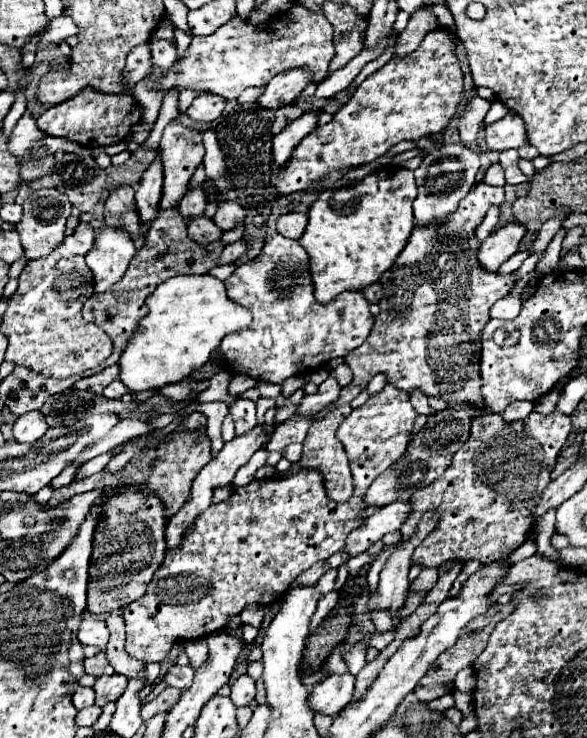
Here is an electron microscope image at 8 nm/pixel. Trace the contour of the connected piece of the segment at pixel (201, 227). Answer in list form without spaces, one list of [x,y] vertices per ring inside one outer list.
[[[201,216],[197,218],[197,222],[189,222],[187,224],[187,230],[189,230],[189,238],[197,244],[211,244],[211,242],[217,242],[223,234],[221,228],[215,226],[213,220]]]

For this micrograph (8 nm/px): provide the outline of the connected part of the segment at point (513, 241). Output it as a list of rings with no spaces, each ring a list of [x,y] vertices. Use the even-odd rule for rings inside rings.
[[[511,220],[511,222],[503,224],[501,228],[497,228],[481,244],[481,250],[477,256],[481,266],[485,266],[485,270],[497,272],[499,266],[503,262],[507,262],[519,250],[519,244],[521,244],[525,232],[527,232],[527,228],[517,220]]]

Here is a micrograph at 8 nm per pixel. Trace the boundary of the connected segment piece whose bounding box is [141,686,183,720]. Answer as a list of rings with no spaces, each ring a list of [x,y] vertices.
[[[167,686],[157,698],[153,698],[153,700],[147,702],[147,704],[143,704],[143,708],[141,708],[141,718],[143,718],[143,720],[149,720],[149,718],[153,718],[153,716],[159,714],[159,712],[169,712],[169,710],[179,702],[181,694],[183,694],[181,690]]]

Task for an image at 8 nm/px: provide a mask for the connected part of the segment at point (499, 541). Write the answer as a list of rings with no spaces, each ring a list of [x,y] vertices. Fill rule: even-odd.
[[[559,410],[551,412],[549,416],[543,416],[539,412],[531,412],[527,418],[517,422],[505,422],[499,414],[477,414],[471,424],[471,436],[469,440],[455,452],[451,466],[445,470],[441,478],[437,478],[433,484],[419,488],[413,498],[411,506],[413,512],[403,524],[403,540],[409,540],[417,520],[429,510],[437,510],[441,514],[439,526],[417,546],[413,554],[413,562],[421,562],[423,568],[435,566],[459,558],[459,560],[479,560],[483,564],[497,562],[503,554],[517,548],[525,542],[525,534],[533,528],[533,506],[541,500],[541,494],[545,486],[551,482],[551,470],[555,468],[557,456],[561,448],[567,442],[567,436],[571,432],[571,418],[567,414],[561,414]]]

